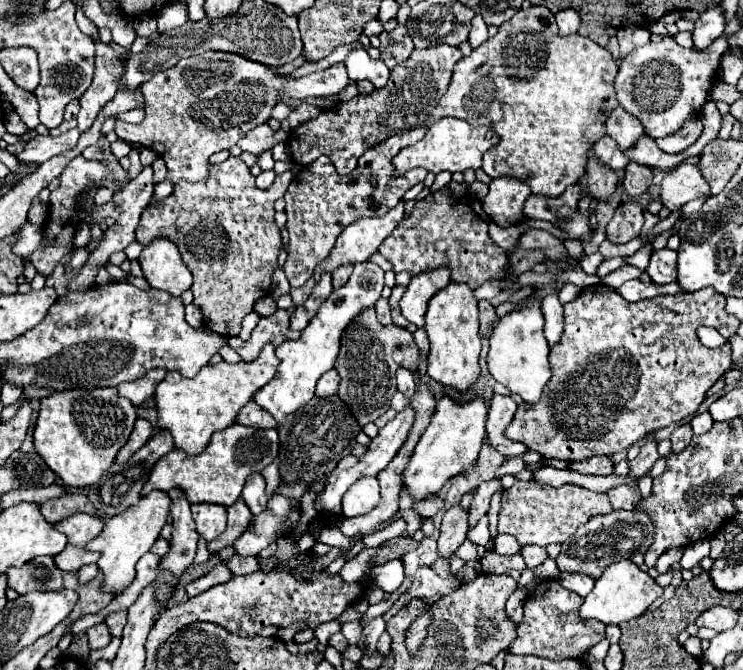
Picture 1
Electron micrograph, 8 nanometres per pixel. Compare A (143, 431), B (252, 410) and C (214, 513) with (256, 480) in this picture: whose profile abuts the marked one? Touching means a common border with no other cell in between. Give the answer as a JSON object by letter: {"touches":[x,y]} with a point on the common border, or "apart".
{"A":"apart","B":"apart","C":"apart"}

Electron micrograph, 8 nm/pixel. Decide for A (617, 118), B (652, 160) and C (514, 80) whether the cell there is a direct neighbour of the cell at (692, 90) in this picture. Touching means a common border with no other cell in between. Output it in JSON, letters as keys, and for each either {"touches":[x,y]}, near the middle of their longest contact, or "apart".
{"A":{"touches":[634,116]},"B":{"touches":[649,136]},"C":{"touches":[614,86]}}

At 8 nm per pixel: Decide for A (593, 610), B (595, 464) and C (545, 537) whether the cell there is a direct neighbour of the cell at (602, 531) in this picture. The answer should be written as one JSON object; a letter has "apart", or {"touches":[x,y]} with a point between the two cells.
{"A":{"touches":[610,565]},"B":"apart","C":{"touches":[586,522]}}

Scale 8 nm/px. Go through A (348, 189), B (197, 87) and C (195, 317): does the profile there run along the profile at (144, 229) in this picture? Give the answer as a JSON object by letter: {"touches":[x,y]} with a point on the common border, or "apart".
{"A":{"touches":[288,185]},"B":{"touches":[197,180]},"C":{"touches":[200,312]}}

